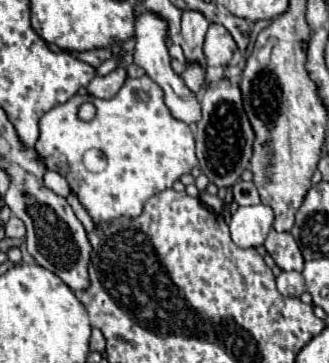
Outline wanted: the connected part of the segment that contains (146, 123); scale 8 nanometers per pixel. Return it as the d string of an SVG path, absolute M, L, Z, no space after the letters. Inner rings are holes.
M146 75L128 79L112 99L104 101L92 95L74 95L70 101L50 109L40 119L40 139L34 149L50 171L68 179L70 189L78 195L94 223L116 217L138 217L152 195L172 187L180 175L190 173L190 169L198 165L192 129L184 121L172 117L160 85ZM88 101L96 107L96 115L92 121L82 121L78 109ZM90 147L106 153L108 165L102 173L90 173L82 163Z

